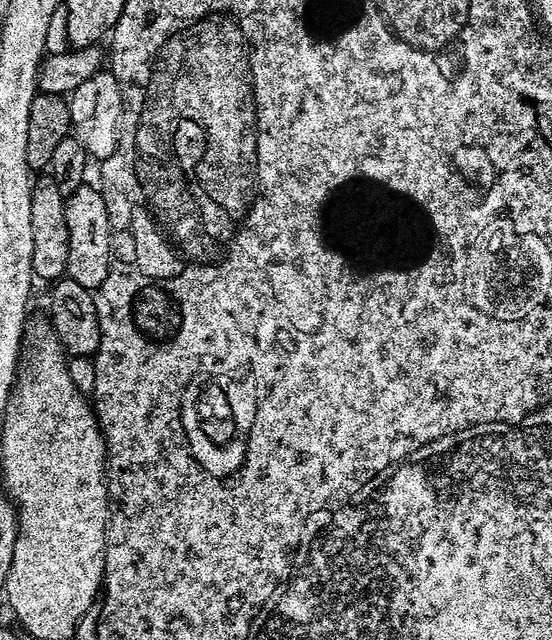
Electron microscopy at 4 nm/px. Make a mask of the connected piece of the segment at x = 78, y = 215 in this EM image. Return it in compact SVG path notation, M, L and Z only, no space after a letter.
M85 182L66 197L66 230L70 230L70 258L67 279L78 282L90 290L98 289L106 282L106 274L112 265L112 227L106 214L104 193L99 187Z

